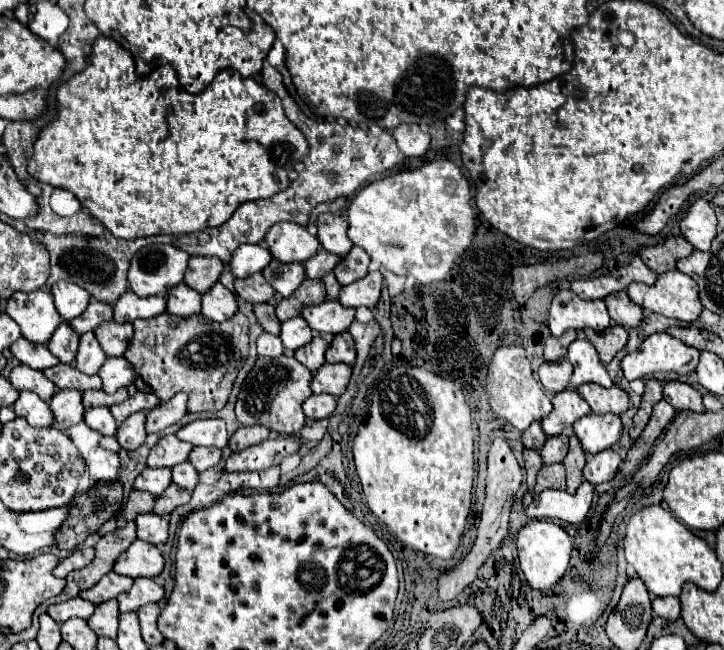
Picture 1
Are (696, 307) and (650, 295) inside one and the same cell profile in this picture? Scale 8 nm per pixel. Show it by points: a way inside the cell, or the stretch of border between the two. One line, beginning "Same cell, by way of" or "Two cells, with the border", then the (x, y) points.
Same cell, by way of (676, 307)

